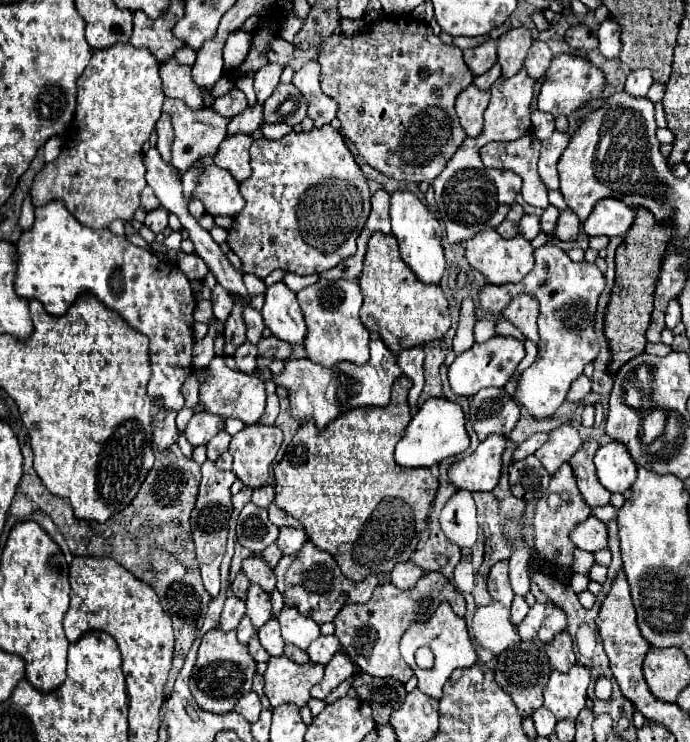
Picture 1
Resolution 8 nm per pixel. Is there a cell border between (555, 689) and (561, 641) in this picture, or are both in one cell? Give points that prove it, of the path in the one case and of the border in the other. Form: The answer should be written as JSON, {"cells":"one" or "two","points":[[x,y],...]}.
{"cells":"two","points":[[553,670],[566,673],[569,672],[577,663]]}

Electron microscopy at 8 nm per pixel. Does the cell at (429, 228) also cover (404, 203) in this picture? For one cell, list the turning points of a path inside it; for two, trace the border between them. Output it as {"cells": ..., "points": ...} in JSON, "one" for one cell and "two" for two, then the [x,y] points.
{"cells":"one","points":[[421,214]]}

